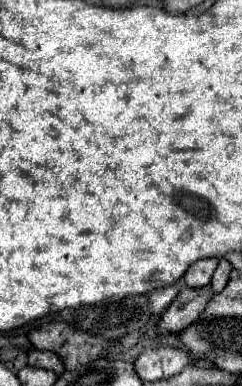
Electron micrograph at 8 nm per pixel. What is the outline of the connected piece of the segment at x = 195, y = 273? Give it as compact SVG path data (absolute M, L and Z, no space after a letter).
M201 259L191 265L191 269L185 273L185 283L187 287L205 287L211 281L211 275L217 267L217 259Z

